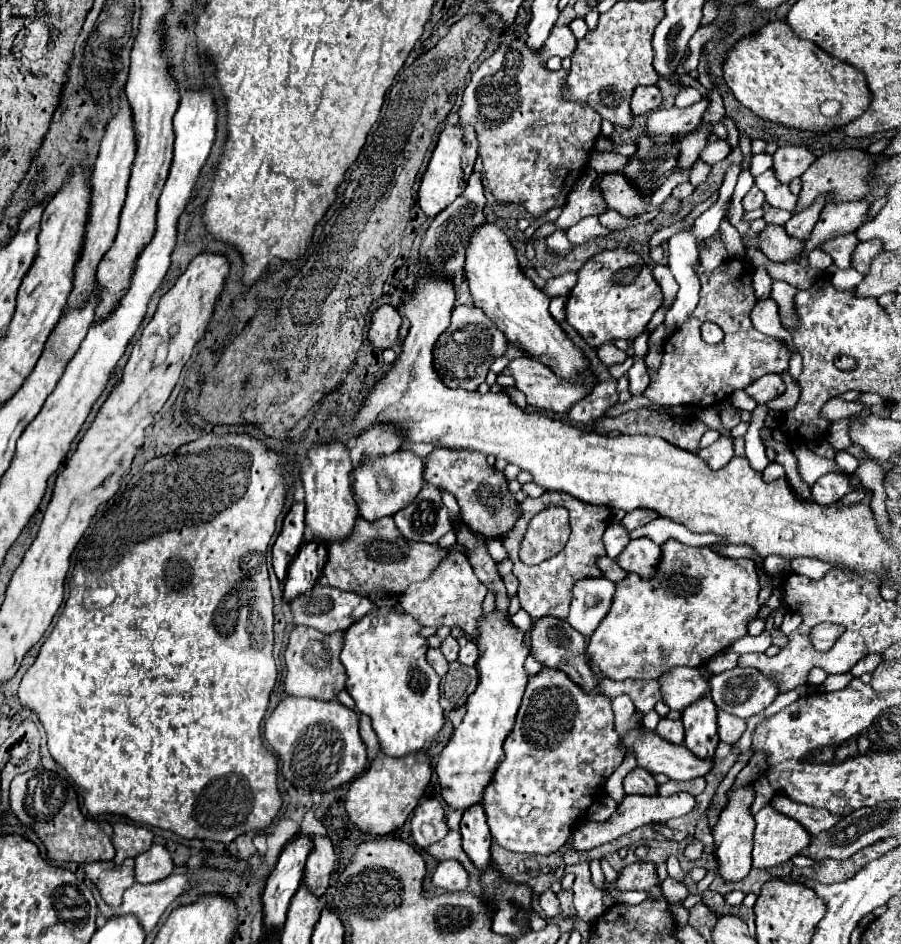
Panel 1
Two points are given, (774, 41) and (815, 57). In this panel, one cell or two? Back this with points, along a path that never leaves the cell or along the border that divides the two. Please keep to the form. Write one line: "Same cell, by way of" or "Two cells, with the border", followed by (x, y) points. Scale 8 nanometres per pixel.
Same cell, by way of (790, 54), (808, 62)

